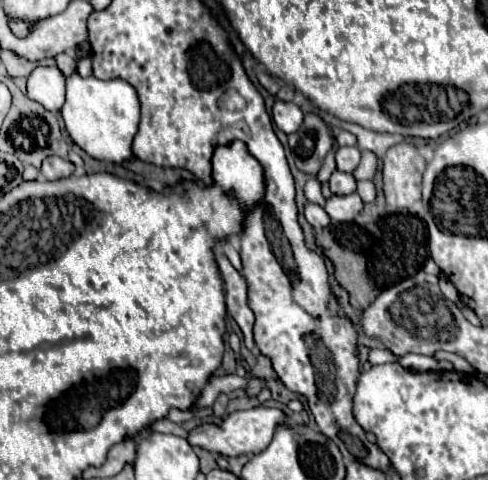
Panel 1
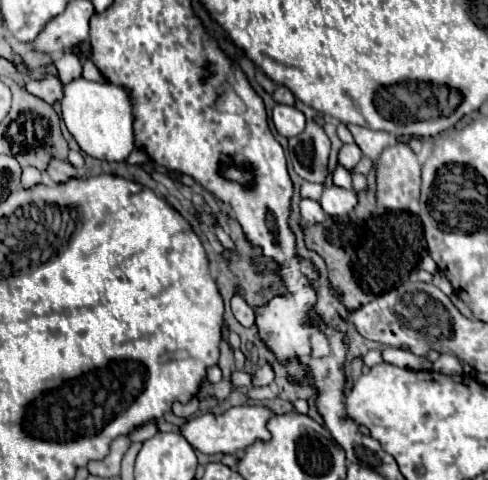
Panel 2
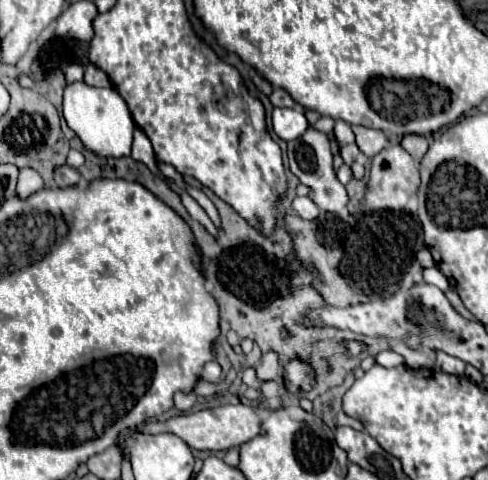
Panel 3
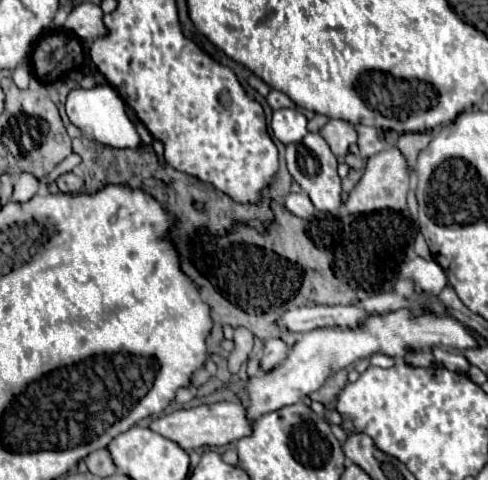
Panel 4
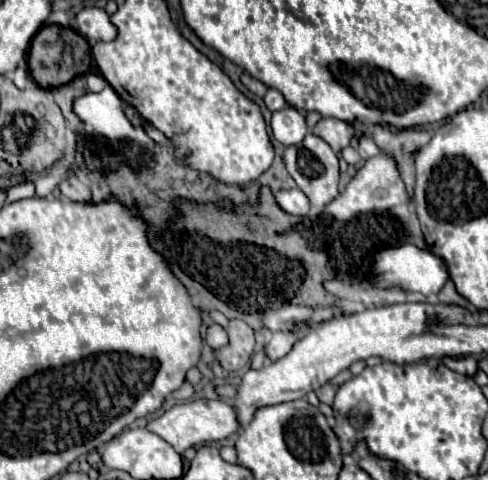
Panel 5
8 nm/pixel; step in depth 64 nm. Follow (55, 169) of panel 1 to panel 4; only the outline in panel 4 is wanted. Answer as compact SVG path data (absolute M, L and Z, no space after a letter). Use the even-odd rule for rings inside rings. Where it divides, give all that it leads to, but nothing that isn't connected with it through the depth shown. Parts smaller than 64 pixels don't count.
M72 172L62 174L62 176L56 180L56 184L58 184L60 192L66 192L66 194L74 194L74 192L80 192L80 190L82 190L82 180L80 180L76 174L72 174Z

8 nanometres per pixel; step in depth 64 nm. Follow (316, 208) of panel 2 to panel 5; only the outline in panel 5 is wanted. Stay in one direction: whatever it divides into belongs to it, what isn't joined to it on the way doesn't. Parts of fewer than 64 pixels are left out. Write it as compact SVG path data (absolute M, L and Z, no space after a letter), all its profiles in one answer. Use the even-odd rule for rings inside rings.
M292 188L292 190L278 190L274 194L278 206L288 212L288 214L294 214L294 216L306 216L308 210L310 210L310 204L308 204L308 198L304 196L304 192L300 192L298 188Z

